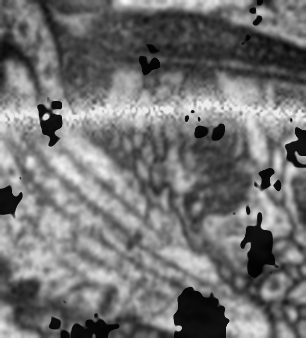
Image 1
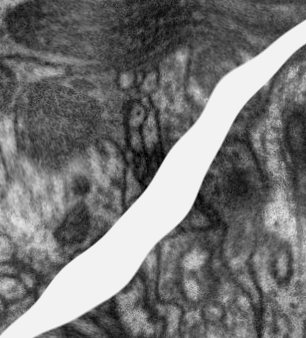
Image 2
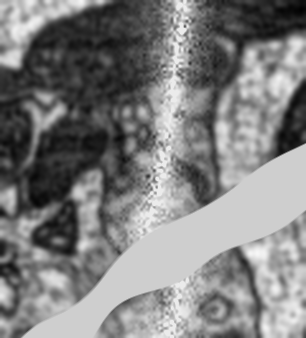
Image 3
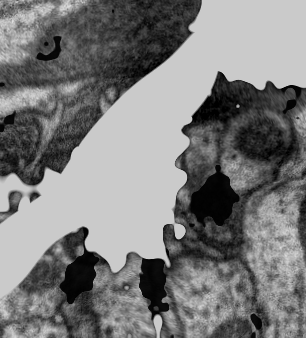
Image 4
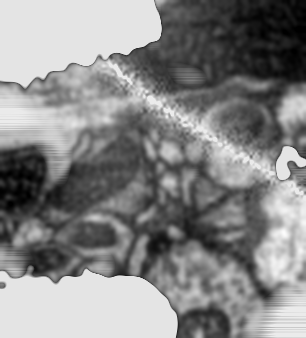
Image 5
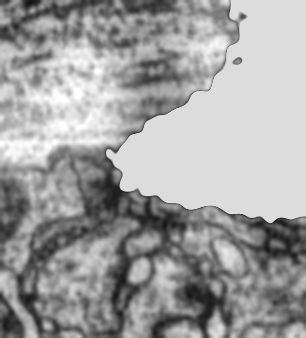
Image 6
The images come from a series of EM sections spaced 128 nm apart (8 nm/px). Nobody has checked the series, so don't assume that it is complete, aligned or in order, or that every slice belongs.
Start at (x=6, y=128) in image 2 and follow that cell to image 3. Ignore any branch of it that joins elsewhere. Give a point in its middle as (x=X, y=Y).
(x=9, y=197)

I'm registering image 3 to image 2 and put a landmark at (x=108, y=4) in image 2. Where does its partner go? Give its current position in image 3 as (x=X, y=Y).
(x=101, y=6)

